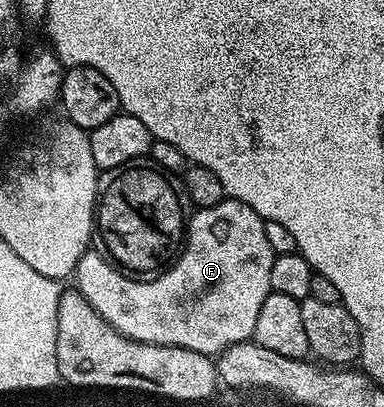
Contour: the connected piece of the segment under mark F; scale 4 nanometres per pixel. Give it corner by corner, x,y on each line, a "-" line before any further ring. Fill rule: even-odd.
227,196
219,204
211,204
211,208
197,208
188,215
179,257
156,276
146,277
149,278
146,282
136,282
133,279
136,277
111,264
104,253
86,252
77,262
75,289
85,297
92,310
107,320
107,324
131,340
191,348
191,352
216,356
231,344
252,339
255,320
259,320
259,308
263,308
263,300
271,293
271,264
275,255
267,240
265,224
265,219
257,215
255,208

